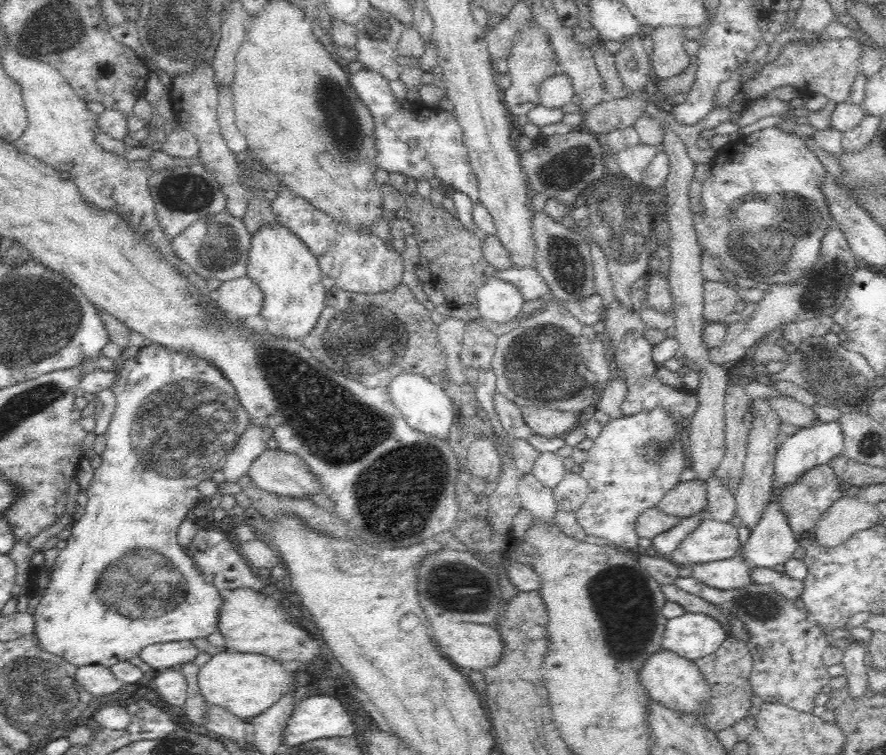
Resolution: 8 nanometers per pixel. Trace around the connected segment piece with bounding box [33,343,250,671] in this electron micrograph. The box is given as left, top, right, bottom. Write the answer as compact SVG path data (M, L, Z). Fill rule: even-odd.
M146 343L139 348L133 357L126 355L118 362L116 375L117 378L110 389L114 393L117 405L112 421L105 432L106 444L101 454L101 465L93 470L93 477L87 486L87 505L81 509L80 515L69 526L71 530L69 542L57 557L51 573L51 581L33 616L36 622L35 634L40 641L40 647L46 650L46 653L58 656L69 666L74 666L76 671L78 667L87 665L112 668L116 664L129 662L140 656L142 650L148 646L166 642L207 639L208 636L220 632L218 624L220 624L220 616L222 616L223 603L221 594L214 585L202 578L194 561L178 545L177 534L181 522L184 518L191 517L191 511L196 507L200 496L198 484L210 479L216 470L223 469L223 463L233 452L236 441L250 424L248 413L241 405L236 389L230 384L230 381L224 378L222 372L214 364L191 352L171 350L160 344Z

